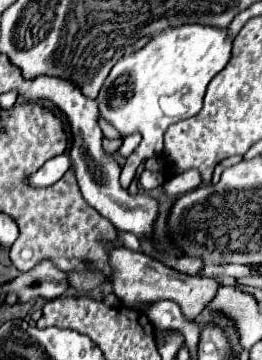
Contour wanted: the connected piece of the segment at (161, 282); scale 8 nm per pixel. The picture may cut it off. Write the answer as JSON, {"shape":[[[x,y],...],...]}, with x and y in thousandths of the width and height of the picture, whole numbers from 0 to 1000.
{"shape":[[[427,669],[397,675],[412,708],[420,708],[420,742],[427,742],[427,792],[443,825],[466,831],[481,853],[527,856],[565,836],[611,836],[611,831],[656,831],[687,847],[702,864],[702,881],[718,892],[748,886],[748,875],[786,853],[786,842],[824,819],[832,781],[794,769],[733,769],[702,764],[626,731],[611,731],[588,714],[565,714],[534,697],[504,697],[489,686],[443,686]]]}

